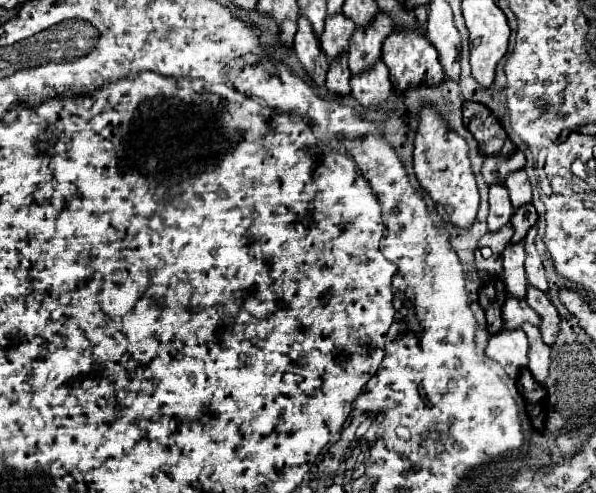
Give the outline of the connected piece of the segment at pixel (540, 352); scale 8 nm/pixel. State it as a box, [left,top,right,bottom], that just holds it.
[522,324,550,382]

